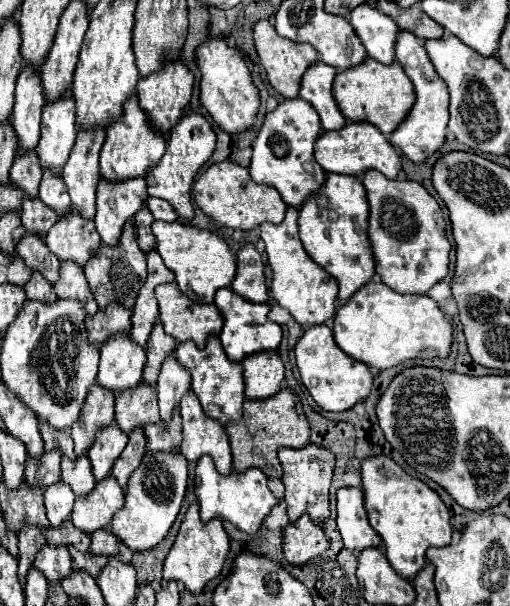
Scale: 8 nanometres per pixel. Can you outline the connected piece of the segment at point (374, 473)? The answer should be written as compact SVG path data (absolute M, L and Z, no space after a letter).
M388 456L362 460L362 482L368 520L384 540L386 558L402 578L412 580L424 568L428 548L450 544L452 526L448 508L434 490L430 490L422 480L408 476Z

